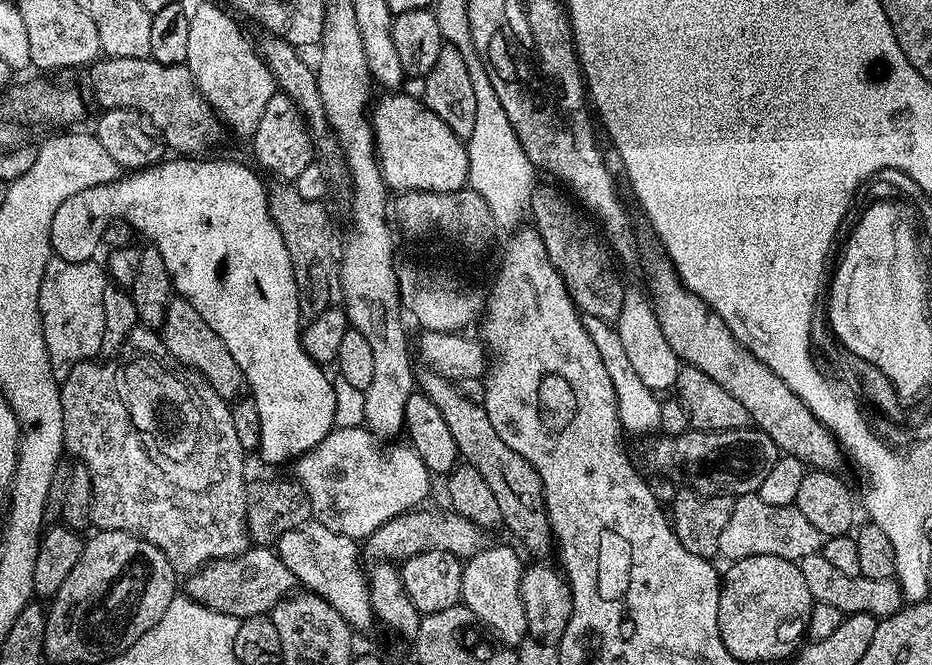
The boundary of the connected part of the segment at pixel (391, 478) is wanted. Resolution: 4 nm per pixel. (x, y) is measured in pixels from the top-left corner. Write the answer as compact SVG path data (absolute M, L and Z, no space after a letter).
M336 426L326 434L326 438L322 438L322 442L318 442L318 446L305 452L294 464L296 467L294 480L304 488L309 498L315 523L357 542L371 536L374 530L378 530L395 516L419 509L423 505L420 503L428 496L430 473L422 458L418 458L416 451L410 446L403 446L404 448L394 449L389 456L383 456L376 444L377 439L367 427Z

